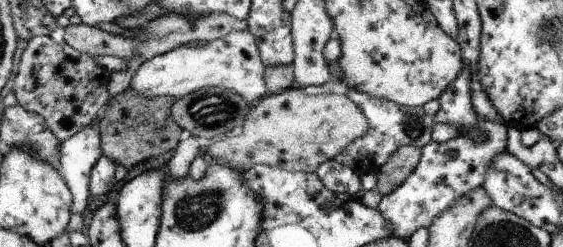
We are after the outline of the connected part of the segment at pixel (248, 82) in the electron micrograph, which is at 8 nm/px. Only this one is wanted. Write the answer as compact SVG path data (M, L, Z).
M248 30L230 32L223 38L205 42L205 45L189 47L186 44L146 60L133 75L129 89L147 99L158 96L173 96L180 99L205 87L222 86L231 88L245 101L256 103L257 99L269 94L265 83L266 69L257 50L255 37Z

